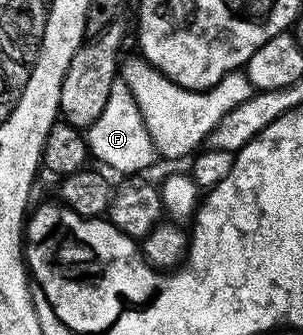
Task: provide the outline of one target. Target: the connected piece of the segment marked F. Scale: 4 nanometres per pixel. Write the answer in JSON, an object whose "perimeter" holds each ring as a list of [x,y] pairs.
{"perimeter":[[[120,78],[114,80],[103,111],[93,124],[87,127],[86,135],[91,155],[114,171],[122,173],[122,176],[145,173],[144,170],[148,169],[158,156],[151,137],[148,136],[143,117],[140,116],[140,110],[132,99],[128,86]]]}

